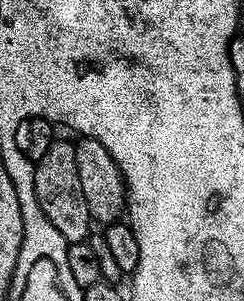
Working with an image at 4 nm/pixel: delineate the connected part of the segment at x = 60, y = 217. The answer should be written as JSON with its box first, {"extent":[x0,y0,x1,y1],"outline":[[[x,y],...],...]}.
{"extent":[33,138,93,244],"outline":[[[56,138],[45,150],[45,158],[41,158],[34,165],[33,177],[35,176],[34,203],[45,210],[45,218],[61,230],[68,244],[84,243],[92,235],[93,221],[89,214],[89,206],[85,202],[85,194],[81,194],[81,177],[77,172],[77,154],[74,143],[69,139]]]}

